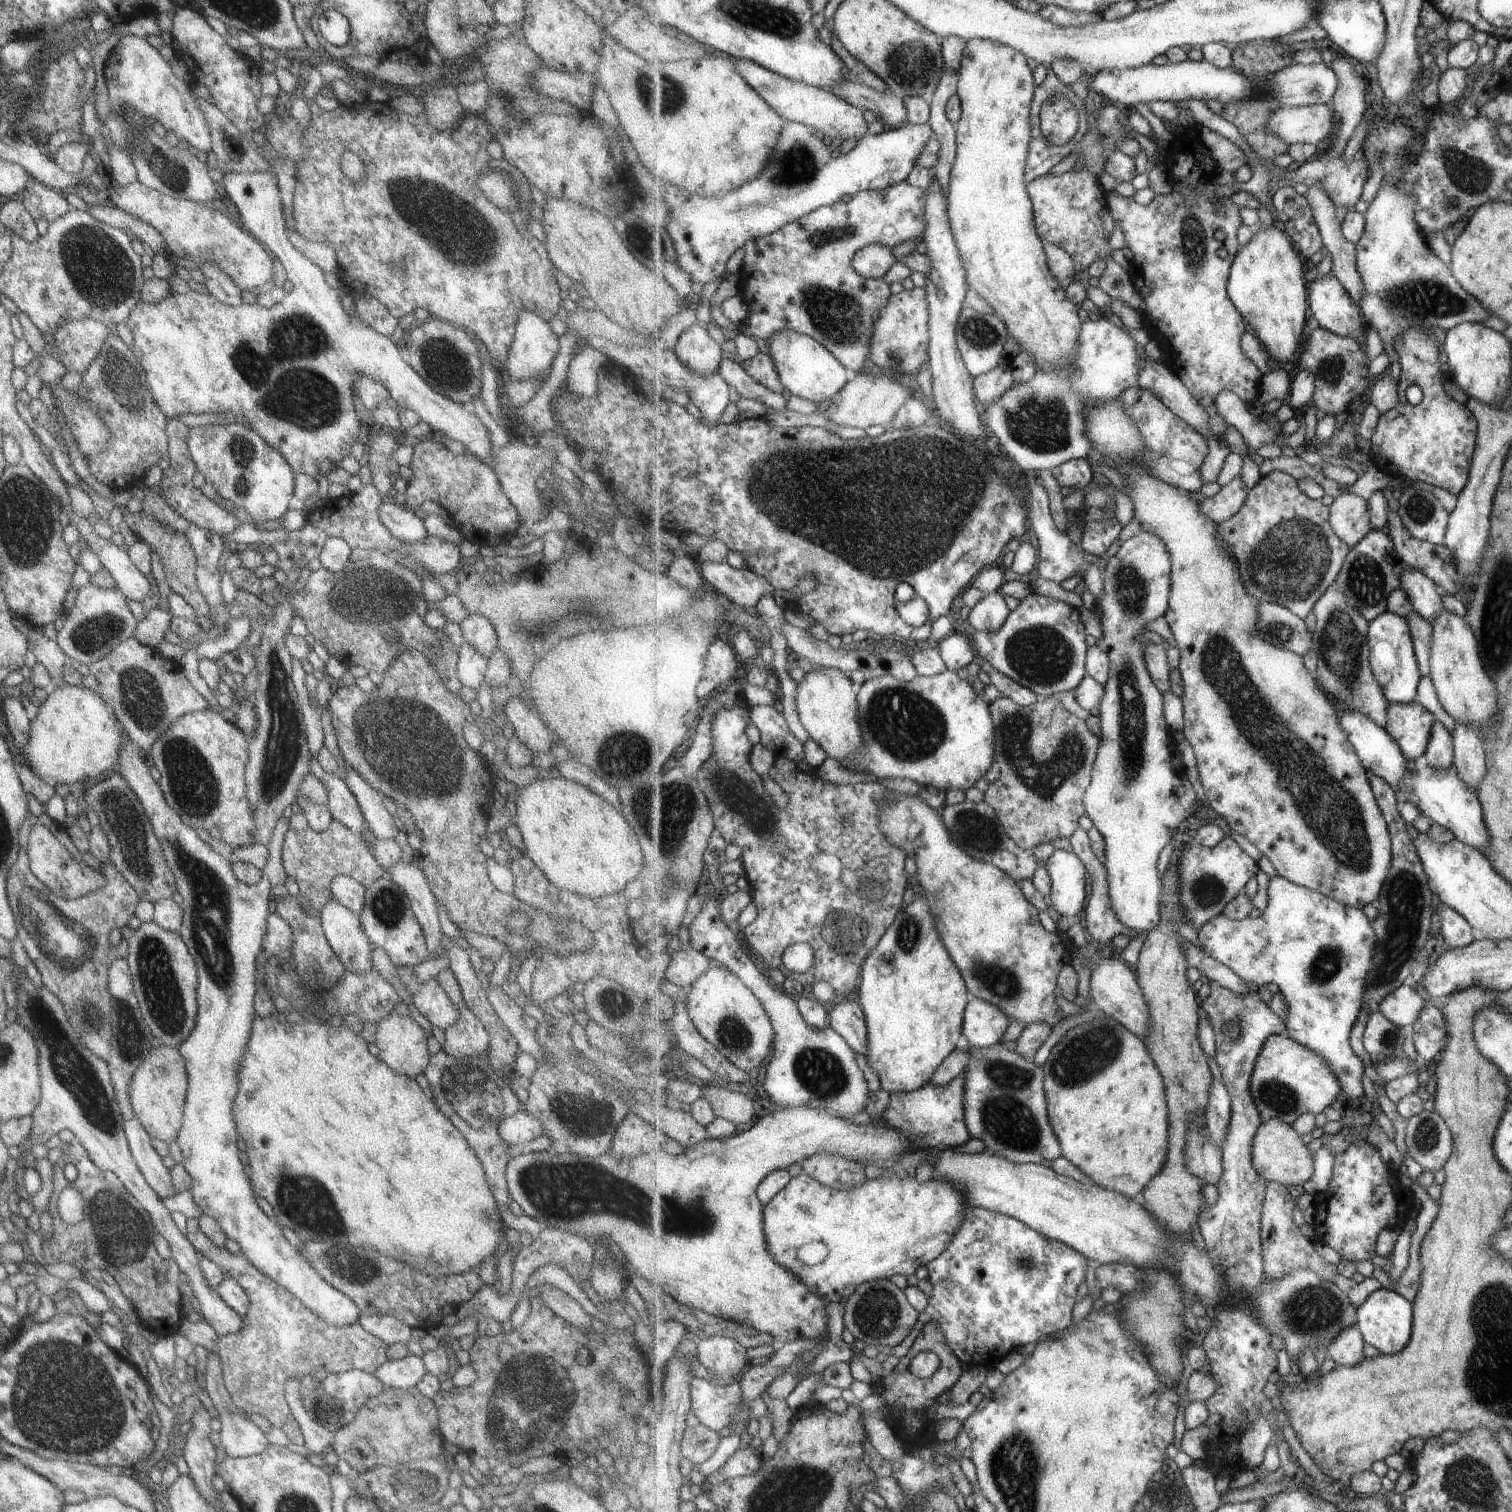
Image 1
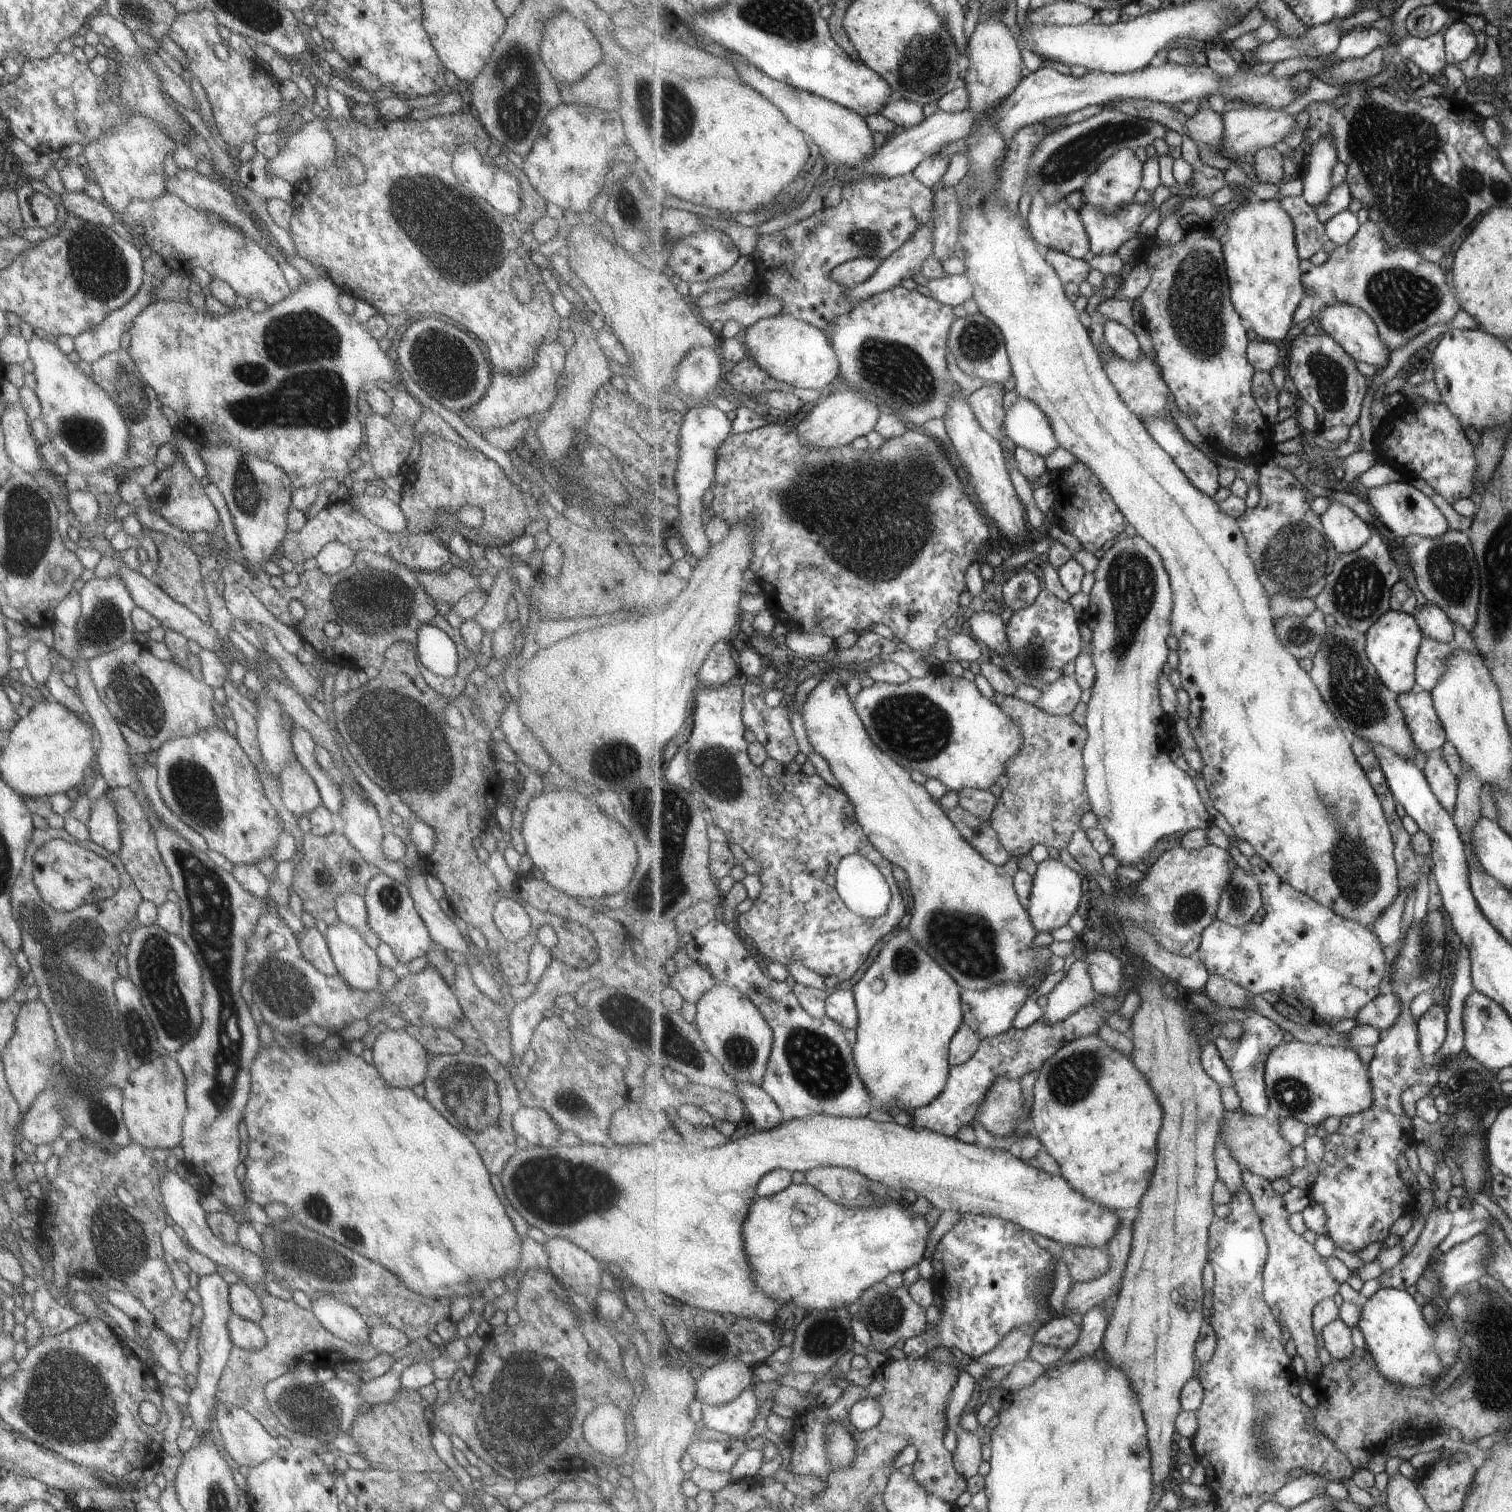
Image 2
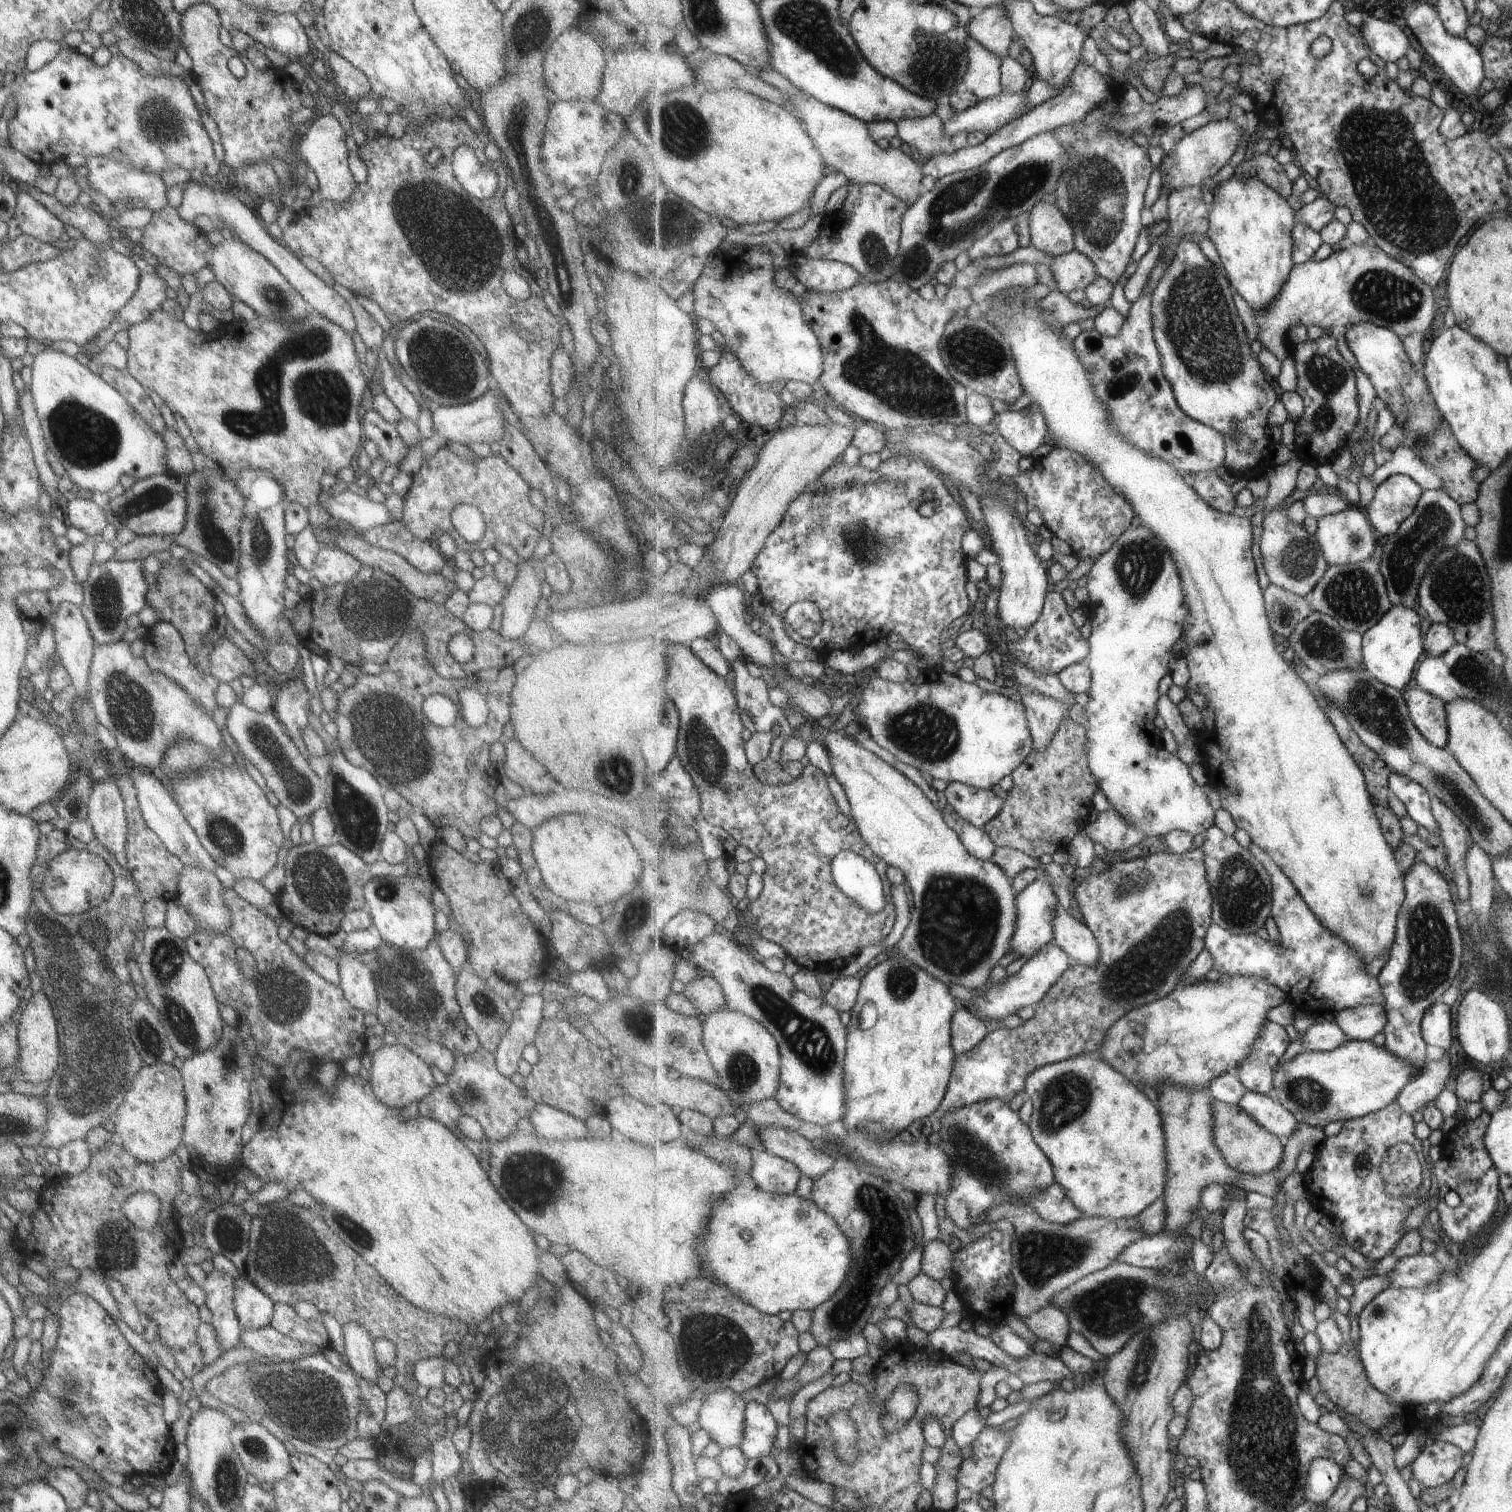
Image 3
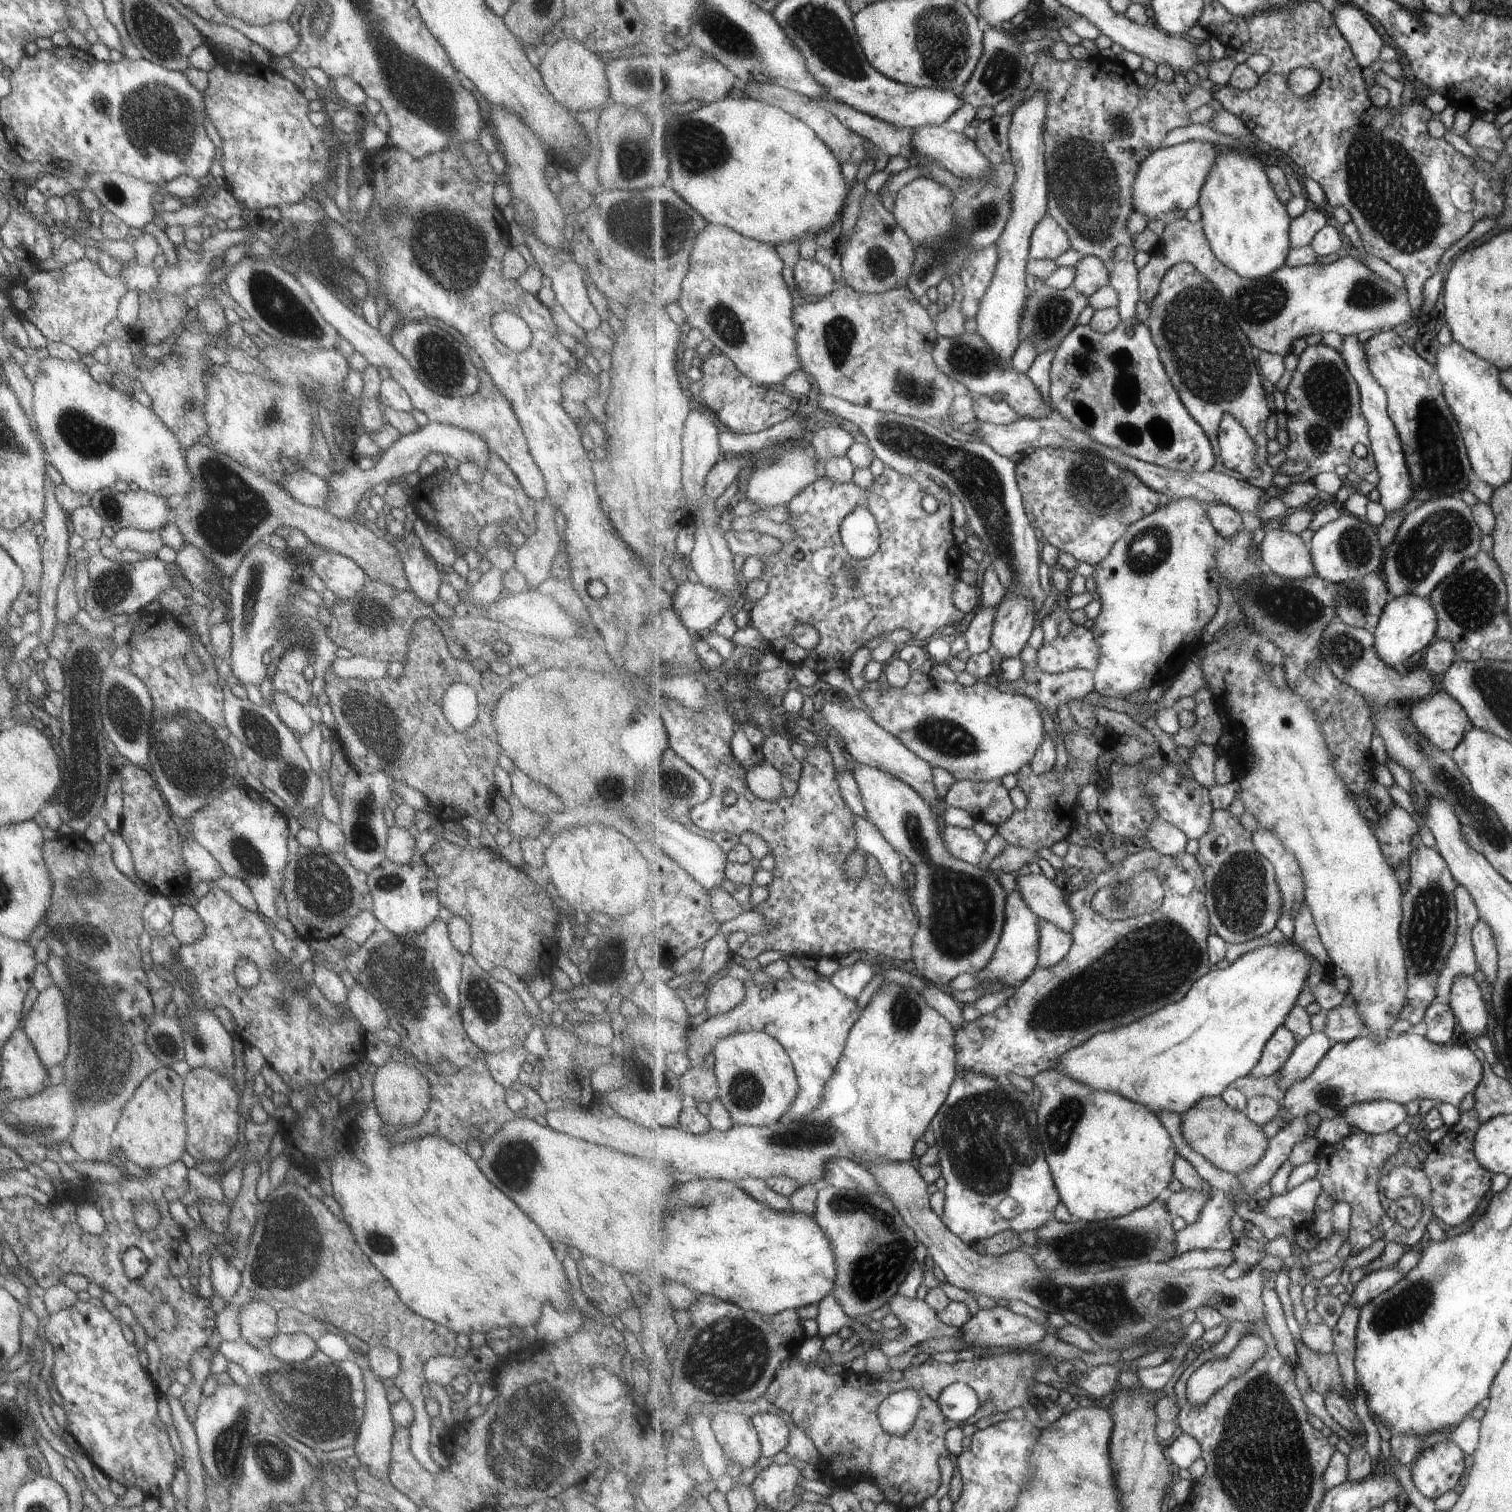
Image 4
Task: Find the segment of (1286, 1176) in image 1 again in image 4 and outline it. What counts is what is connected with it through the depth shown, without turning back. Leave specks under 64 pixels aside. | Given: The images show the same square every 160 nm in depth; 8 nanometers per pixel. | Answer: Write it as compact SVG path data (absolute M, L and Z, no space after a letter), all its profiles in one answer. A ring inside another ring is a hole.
M1221 1096L1202 1098L1181 1117L1180 1131L1186 1144L1202 1154L1217 1168L1240 1176L1249 1167L1257 1166L1266 1155L1270 1138L1245 1112L1233 1110Z

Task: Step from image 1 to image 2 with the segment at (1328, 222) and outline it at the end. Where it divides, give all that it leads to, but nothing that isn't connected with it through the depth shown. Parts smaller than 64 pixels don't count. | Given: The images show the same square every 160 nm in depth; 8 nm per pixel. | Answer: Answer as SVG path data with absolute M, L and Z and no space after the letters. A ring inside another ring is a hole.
M1323 136L1312 146L1308 146L1303 170L1304 200L1315 210L1325 204L1335 190L1331 184L1331 170L1339 162L1339 148L1335 136Z

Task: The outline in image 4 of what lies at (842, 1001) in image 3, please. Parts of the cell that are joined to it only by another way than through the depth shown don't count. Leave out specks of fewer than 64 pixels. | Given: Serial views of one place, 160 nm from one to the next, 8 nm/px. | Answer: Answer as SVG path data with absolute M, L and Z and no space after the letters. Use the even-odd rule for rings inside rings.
M859 961L850 967L840 967L829 979L841 992L849 995L849 998L857 999L861 996L863 988L881 969L872 963Z

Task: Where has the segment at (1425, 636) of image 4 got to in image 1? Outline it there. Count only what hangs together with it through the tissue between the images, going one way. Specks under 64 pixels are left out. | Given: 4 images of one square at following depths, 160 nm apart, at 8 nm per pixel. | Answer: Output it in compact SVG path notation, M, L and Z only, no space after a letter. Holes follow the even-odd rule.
M1387 610L1368 626L1368 637L1372 669L1384 688L1390 704L1417 701L1418 686L1423 676L1414 650L1412 630L1407 618Z

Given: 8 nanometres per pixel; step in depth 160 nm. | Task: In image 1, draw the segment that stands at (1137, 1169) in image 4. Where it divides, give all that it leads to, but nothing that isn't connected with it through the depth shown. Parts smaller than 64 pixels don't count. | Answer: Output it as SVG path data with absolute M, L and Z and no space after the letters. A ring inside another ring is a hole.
M1109 1015L1095 1016L1092 1021L1077 1025L1075 1028L1067 1031L1054 1045L1050 1051L1046 1063L1042 1066L1046 1070L1046 1095L1048 1102L1049 1122L1053 1127L1053 1132L1057 1135L1057 1140L1061 1143L1063 1151L1062 1156L1068 1158L1075 1166L1078 1166L1096 1185L1103 1188L1124 1194L1130 1199L1136 1200L1141 1197L1144 1188L1149 1181L1161 1172L1163 1165L1168 1157L1169 1150L1169 1107L1166 1097L1166 1088L1164 1078L1160 1073L1159 1067L1149 1054L1144 1040L1128 1027L1123 1026L1116 1018Z

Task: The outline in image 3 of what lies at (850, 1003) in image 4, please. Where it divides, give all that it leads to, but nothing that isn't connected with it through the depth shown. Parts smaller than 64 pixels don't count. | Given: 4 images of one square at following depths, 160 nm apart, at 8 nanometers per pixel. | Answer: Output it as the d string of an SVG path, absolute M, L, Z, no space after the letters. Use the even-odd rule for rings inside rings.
M715 931L702 941L689 943L687 947L683 947L675 958L681 958L692 966L699 966L701 973L714 975L722 984L728 1008L761 1021L761 1024L775 1036L780 1046L783 1062L780 1089L775 1099L787 1112L795 1115L800 1121L823 1126L842 1120L846 1113L844 1068L848 1045L848 1025L845 1026L841 1022L839 1011L826 999L826 995L814 997L807 991L798 989L792 977L784 973L774 973L763 966L763 961L759 962L749 952L749 948L745 947L745 943L743 939L740 939L740 935L738 938L729 938L729 934Z

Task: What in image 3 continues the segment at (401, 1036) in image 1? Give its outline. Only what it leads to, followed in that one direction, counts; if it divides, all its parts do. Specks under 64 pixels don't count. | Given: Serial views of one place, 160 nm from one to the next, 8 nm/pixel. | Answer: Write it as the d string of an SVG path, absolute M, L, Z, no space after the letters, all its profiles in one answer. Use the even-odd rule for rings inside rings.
M383 1044L370 1057L371 1068L369 1068L368 1073L371 1090L373 1090L375 1098L379 1098L379 1102L389 1106L389 1108L402 1110L408 1104L419 1103L419 1100L423 1096L427 1096L436 1084L427 1064L405 1046Z

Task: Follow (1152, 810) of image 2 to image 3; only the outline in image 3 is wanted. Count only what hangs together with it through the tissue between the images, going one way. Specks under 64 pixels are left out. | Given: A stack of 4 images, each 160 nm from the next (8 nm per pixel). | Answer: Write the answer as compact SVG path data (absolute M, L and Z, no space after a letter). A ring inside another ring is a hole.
M1140 524L1138 527L1129 527L1117 540L1116 545L1111 550L1100 556L1090 568L1087 574L1087 586L1089 591L1091 605L1087 608L1089 621L1091 624L1091 634L1087 637L1090 644L1090 653L1087 665L1092 672L1092 685L1089 692L1089 701L1086 709L1088 710L1089 726L1088 730L1088 759L1089 766L1095 778L1100 782L1100 788L1105 794L1110 807L1118 810L1133 826L1144 830L1148 836L1157 836L1170 833L1174 830L1182 830L1188 833L1205 834L1215 824L1215 810L1203 790L1203 786L1197 784L1197 780L1191 776L1189 766L1185 764L1177 755L1170 754L1163 748L1161 742L1161 729L1155 726L1155 716L1158 714L1158 702L1162 696L1159 696L1159 682L1171 673L1170 663L1178 655L1175 653L1175 644L1184 638L1184 630L1188 621L1190 606L1186 601L1184 593L1184 582L1181 578L1180 568L1169 547L1157 536L1149 527Z

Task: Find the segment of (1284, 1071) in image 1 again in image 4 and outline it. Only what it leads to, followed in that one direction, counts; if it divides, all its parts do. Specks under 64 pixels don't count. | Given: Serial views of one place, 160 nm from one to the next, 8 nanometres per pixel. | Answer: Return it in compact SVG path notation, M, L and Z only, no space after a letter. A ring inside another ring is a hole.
M1406 1032L1395 1034L1382 1043L1359 1036L1349 1042L1334 1044L1310 1077L1285 1092L1277 1116L1260 1128L1271 1139L1287 1116L1295 1118L1315 1112L1322 1120L1332 1119L1341 1116L1342 1110L1349 1105L1377 1099L1405 1105L1417 1098L1426 1098L1461 1108L1468 1094L1475 1092L1483 1080L1483 1059L1469 1042L1442 1045L1431 1042L1426 1035Z

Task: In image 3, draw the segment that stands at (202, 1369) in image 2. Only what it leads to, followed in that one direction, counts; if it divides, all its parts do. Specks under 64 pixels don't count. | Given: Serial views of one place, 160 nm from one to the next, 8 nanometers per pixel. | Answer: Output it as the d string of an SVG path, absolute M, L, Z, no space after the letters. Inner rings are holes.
M213 1269L206 1273L199 1285L205 1293L205 1306L211 1312L210 1325L215 1330L215 1340L223 1354L238 1346L240 1327L232 1306L235 1276Z

